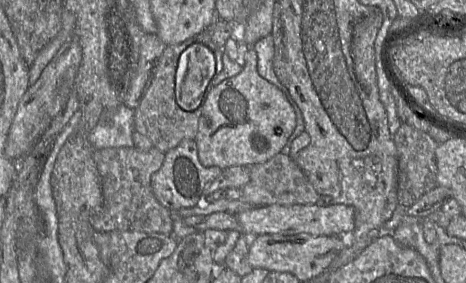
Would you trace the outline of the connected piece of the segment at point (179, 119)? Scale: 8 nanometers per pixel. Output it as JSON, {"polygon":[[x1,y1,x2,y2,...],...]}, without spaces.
{"polygon":[[203,30,180,44,166,46,156,64,146,92,139,105,134,109,134,129,148,137,153,147,163,153,176,147,184,139,195,140,198,131,198,120,202,113,202,105,194,111,185,111,177,105,175,100,175,74,179,57,186,48,195,43,202,43,213,50,216,61,215,75,222,71,224,51,215,47,208,35,208,30]]}

